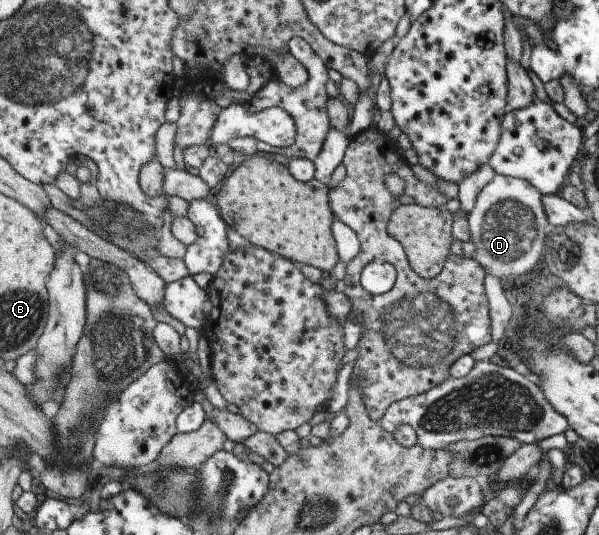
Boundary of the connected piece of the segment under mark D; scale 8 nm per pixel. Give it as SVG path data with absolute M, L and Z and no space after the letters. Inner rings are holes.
M494 174L478 192L472 211L467 213L466 223L474 245L472 259L499 280L530 271L540 257L549 231L540 196L529 181Z

